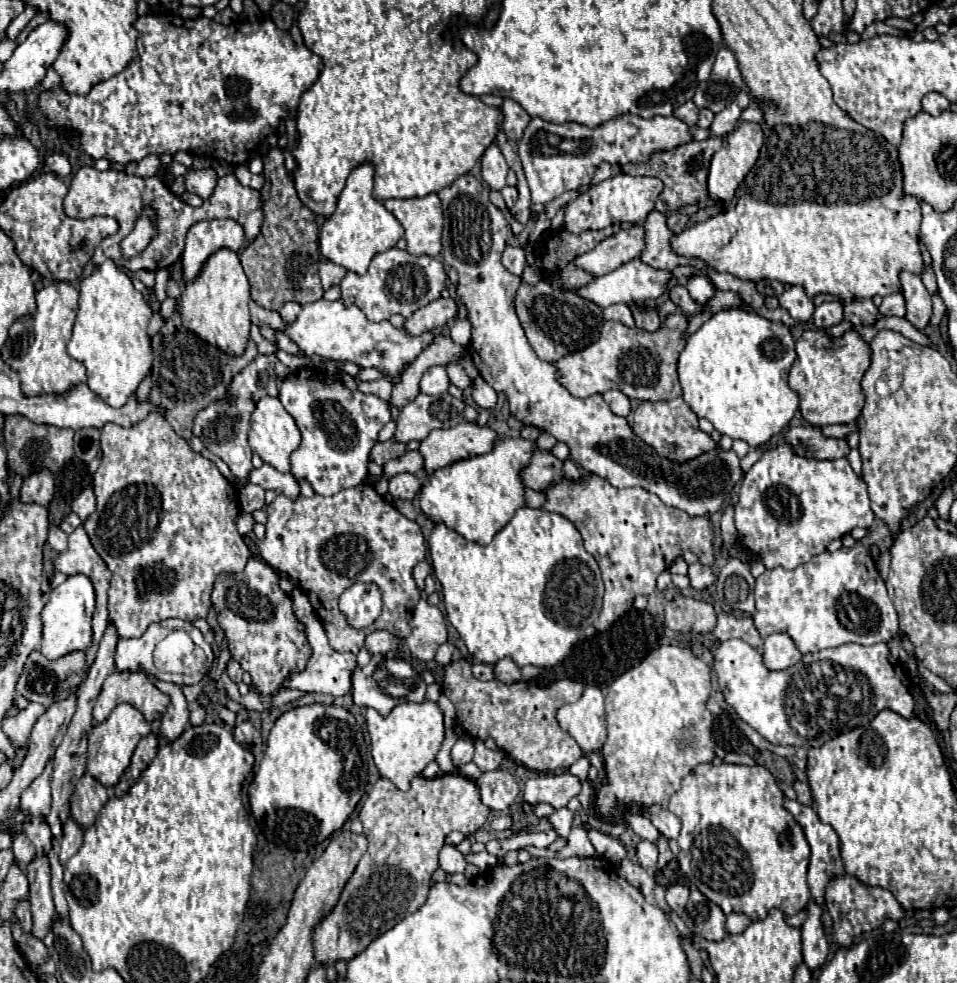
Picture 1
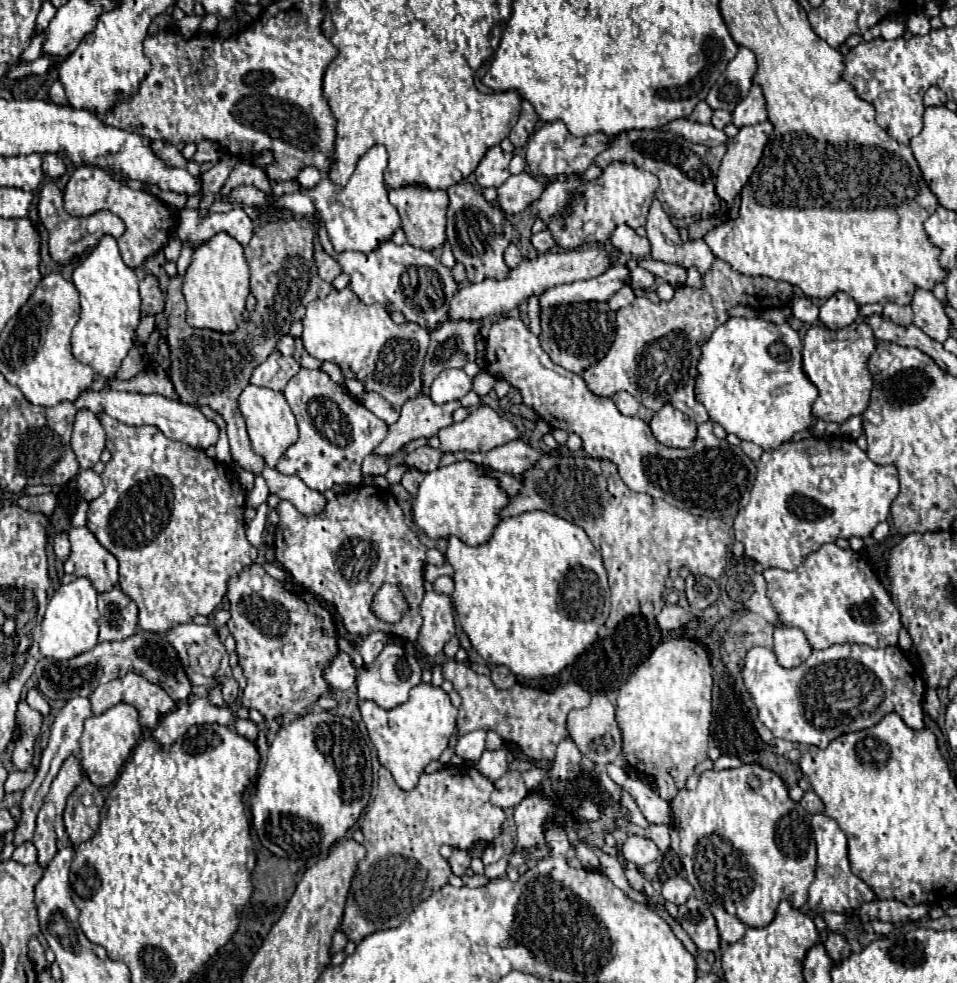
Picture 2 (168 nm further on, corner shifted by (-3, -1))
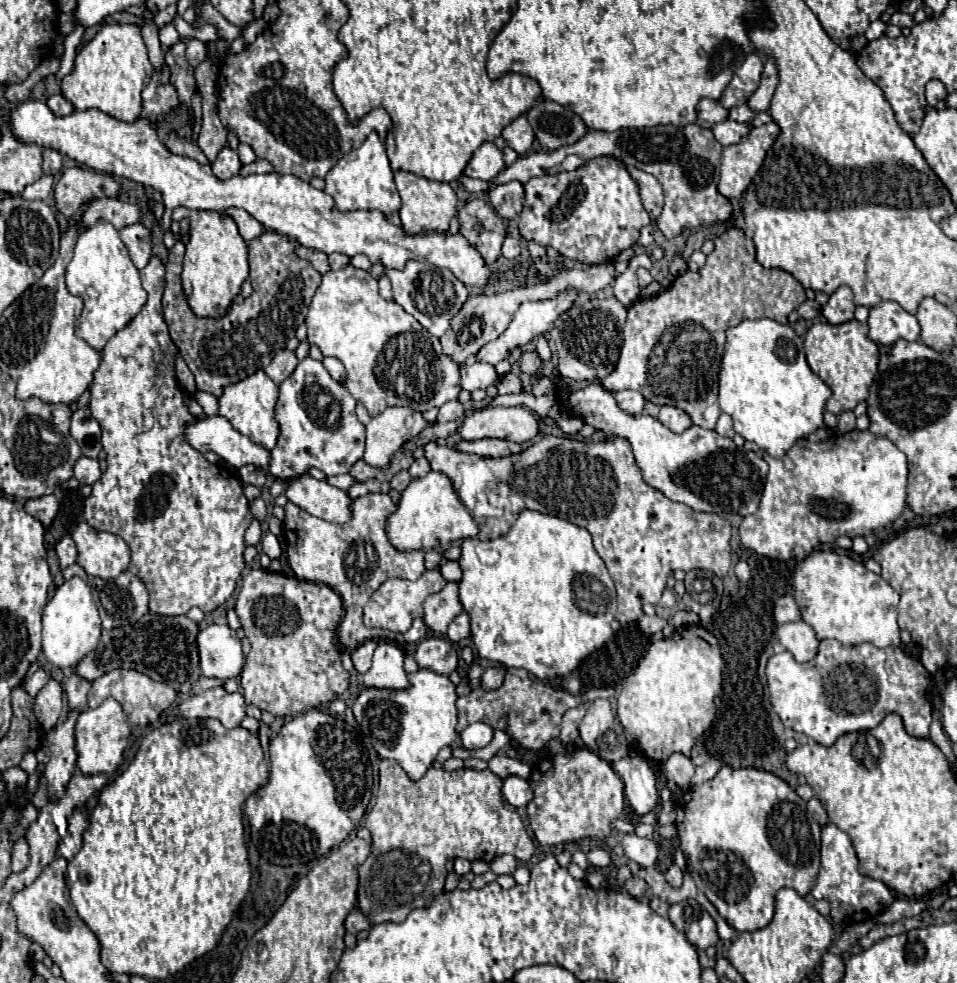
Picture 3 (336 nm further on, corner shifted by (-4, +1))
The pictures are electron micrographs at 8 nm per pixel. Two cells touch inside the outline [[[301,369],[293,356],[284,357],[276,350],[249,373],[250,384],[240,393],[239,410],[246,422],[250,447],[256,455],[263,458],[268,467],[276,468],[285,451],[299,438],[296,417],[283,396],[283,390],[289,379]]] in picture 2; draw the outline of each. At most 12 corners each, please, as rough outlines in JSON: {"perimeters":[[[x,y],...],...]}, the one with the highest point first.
{"perimeters":[[[276,350],[249,373],[249,383],[283,392],[302,367]],[[249,384],[239,410],[251,449],[276,468],[299,438],[283,392]]]}

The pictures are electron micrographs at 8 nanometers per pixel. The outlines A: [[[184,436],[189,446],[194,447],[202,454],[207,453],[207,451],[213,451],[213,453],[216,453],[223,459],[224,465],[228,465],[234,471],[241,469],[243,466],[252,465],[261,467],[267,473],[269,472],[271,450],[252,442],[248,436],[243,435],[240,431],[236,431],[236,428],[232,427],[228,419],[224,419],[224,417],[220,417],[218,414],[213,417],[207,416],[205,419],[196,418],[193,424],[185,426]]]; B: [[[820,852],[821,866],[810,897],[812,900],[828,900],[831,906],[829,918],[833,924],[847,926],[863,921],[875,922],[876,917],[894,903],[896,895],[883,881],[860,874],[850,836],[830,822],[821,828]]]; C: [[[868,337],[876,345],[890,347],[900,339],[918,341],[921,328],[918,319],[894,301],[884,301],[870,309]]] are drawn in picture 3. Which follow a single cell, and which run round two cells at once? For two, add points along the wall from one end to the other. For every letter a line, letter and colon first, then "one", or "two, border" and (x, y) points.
A: one
B: one
C: one

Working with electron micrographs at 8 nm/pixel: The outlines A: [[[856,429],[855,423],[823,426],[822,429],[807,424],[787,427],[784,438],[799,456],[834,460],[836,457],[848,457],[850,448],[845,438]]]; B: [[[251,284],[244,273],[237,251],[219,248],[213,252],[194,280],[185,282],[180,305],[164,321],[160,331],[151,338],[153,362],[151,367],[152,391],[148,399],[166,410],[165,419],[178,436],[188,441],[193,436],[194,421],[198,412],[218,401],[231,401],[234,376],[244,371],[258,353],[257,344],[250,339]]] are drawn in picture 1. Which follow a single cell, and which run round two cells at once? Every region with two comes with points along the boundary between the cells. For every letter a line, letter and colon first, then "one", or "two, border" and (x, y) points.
A: two, border (821, 429), (821, 432), (827, 437), (844, 439)
B: two, border (176, 309), (180, 315), (181, 323), (186, 328), (232, 354), (239, 355), (249, 338)

